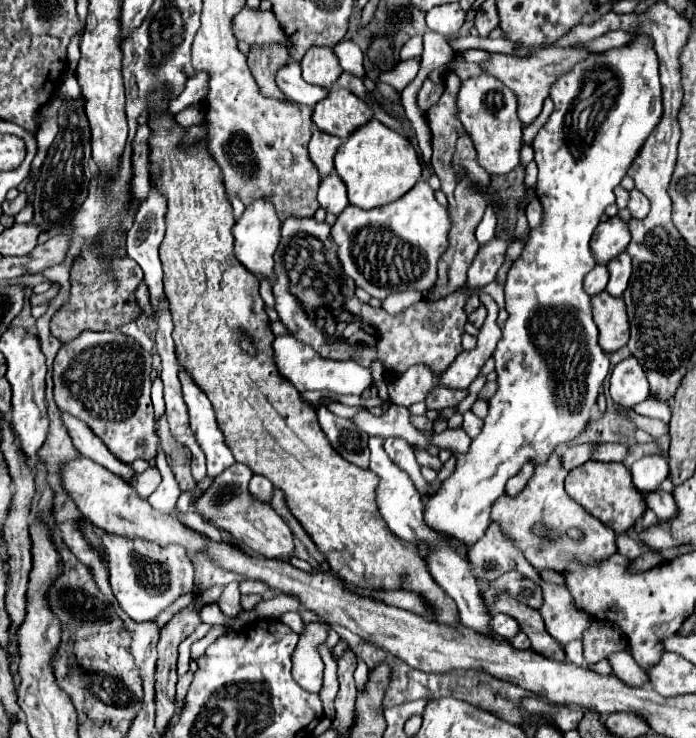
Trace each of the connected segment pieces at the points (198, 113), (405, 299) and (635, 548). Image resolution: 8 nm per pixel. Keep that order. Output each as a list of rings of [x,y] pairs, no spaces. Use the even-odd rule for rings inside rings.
[[[199,104],[187,106],[185,110],[181,110],[181,112],[175,116],[175,120],[177,120],[181,126],[185,126],[185,128],[195,126],[195,124],[199,124],[199,122],[203,120],[203,108],[201,108]]]
[[[401,292],[401,294],[393,294],[393,296],[387,296],[381,304],[381,308],[389,314],[401,314],[405,312],[409,306],[413,306],[415,302],[423,300],[423,294],[419,292]]]
[[[617,534],[615,544],[617,544],[617,552],[623,554],[623,556],[629,556],[631,560],[635,560],[635,558],[641,556],[639,542],[635,538],[631,538],[629,534]]]

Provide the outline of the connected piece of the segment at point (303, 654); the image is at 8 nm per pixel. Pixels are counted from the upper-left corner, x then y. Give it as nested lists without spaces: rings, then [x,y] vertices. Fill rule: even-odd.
[[[305,624],[305,632],[299,638],[297,644],[297,652],[293,654],[293,678],[297,680],[297,684],[309,692],[319,692],[321,690],[321,682],[323,682],[323,660],[317,652],[317,646],[321,642],[327,640],[327,624]]]

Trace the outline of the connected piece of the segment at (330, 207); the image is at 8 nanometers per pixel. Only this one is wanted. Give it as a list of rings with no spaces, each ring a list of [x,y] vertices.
[[[331,172],[329,176],[325,176],[321,180],[317,200],[319,200],[321,208],[325,208],[327,212],[333,212],[333,214],[341,214],[345,210],[345,206],[349,206],[345,184],[337,172]]]

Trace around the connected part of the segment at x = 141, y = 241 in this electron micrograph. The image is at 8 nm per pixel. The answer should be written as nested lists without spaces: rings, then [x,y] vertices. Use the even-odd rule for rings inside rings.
[[[151,188],[149,198],[141,204],[139,212],[135,214],[135,222],[133,222],[131,230],[127,232],[127,242],[125,242],[127,256],[133,258],[145,274],[145,284],[149,290],[149,300],[151,300],[153,312],[157,312],[161,308],[161,304],[167,302],[165,290],[163,290],[163,270],[161,270],[161,260],[159,260],[159,244],[161,244],[163,234],[165,234],[165,218],[163,218],[165,206],[167,206],[165,198],[161,194],[157,194],[155,188]]]

